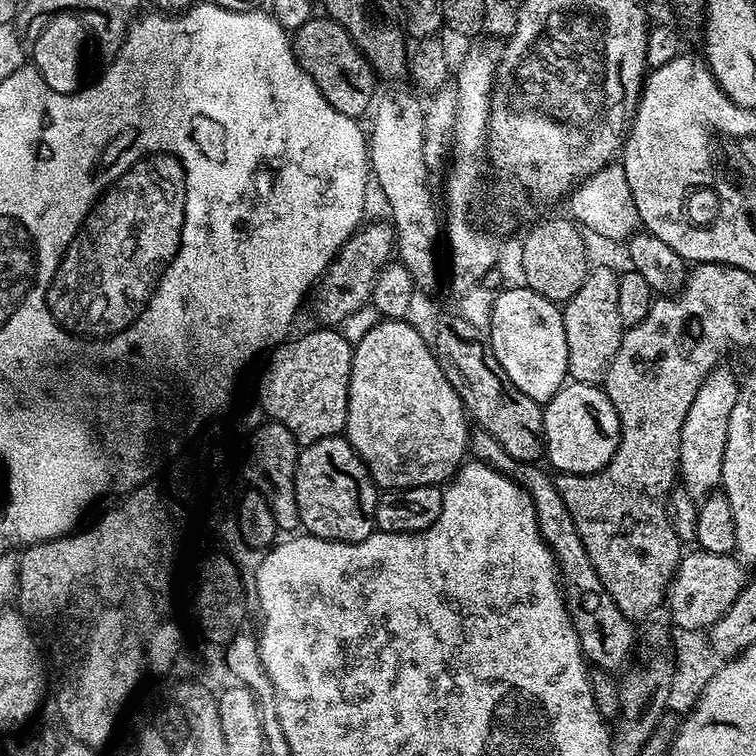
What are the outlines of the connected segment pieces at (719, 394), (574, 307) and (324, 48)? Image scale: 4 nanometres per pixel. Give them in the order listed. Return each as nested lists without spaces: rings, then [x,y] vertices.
[[[718,366],[704,379],[698,394],[694,394],[694,402],[690,402],[686,422],[682,422],[678,476],[682,487],[695,498],[703,498],[720,488],[722,458],[726,454],[726,438],[730,430],[730,410],[734,410],[734,402],[740,393],[738,376],[736,380],[735,374],[724,367]]]
[[[593,267],[578,294],[563,305],[568,342],[568,375],[577,384],[603,385],[612,359],[626,331],[620,313],[620,278],[617,269]]]
[[[313,18],[294,32],[291,41],[297,60],[312,75],[328,101],[347,116],[364,118],[376,96],[378,73],[344,25],[337,20]]]

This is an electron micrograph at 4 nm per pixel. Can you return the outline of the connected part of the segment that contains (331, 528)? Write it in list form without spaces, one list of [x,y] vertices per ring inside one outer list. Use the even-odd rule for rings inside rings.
[[[343,435],[327,436],[311,441],[303,449],[298,477],[300,521],[313,536],[353,544],[377,531],[377,481],[374,479],[373,469],[366,460],[364,465],[364,460],[356,453],[355,446],[344,439]]]

